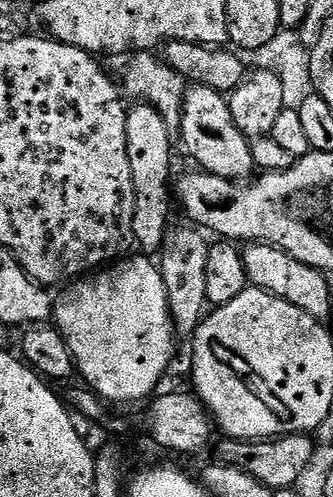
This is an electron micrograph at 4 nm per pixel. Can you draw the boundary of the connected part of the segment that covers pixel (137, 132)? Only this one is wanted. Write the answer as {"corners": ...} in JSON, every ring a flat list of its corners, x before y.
{"corners":[[148,104,132,105,127,111,125,124,127,151,129,152,129,172,135,193,133,212,134,241,139,242,140,251,162,251,163,241,169,229,171,202,173,206,173,178,171,182,171,138,173,132,166,126,162,116]]}

